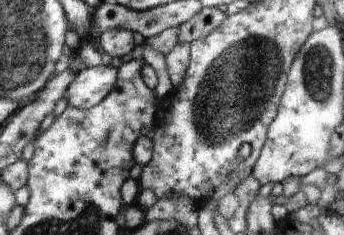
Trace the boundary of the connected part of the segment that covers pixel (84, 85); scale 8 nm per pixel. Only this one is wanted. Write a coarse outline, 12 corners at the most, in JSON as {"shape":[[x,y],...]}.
{"shape":[[85,68],[65,91],[74,108],[92,108],[116,84],[118,70]]}

